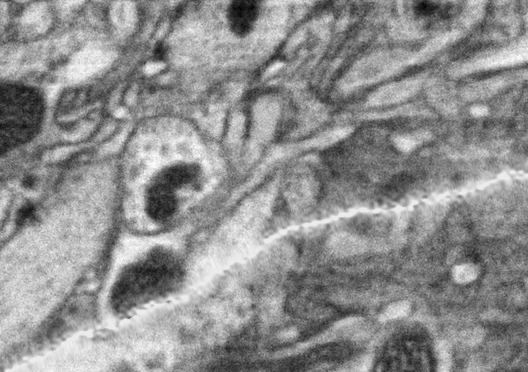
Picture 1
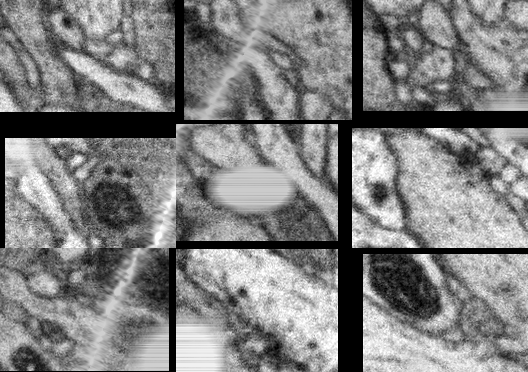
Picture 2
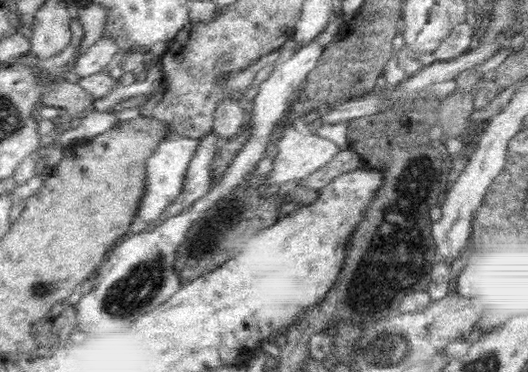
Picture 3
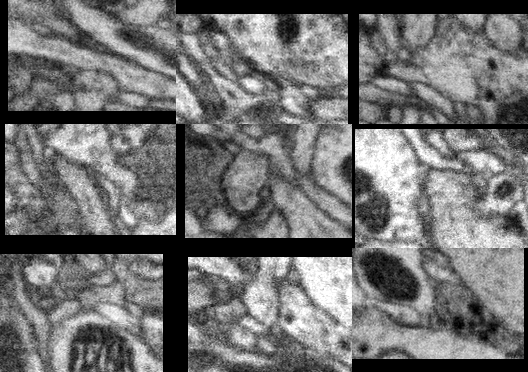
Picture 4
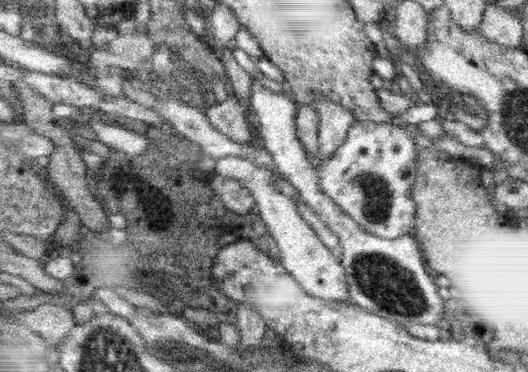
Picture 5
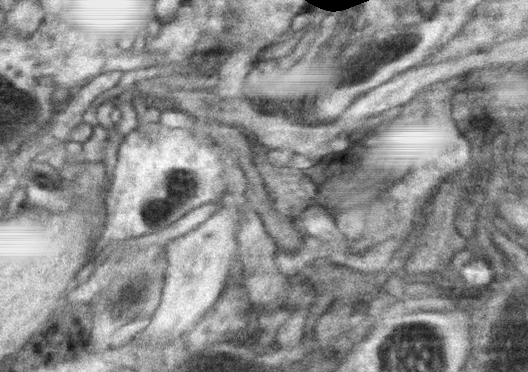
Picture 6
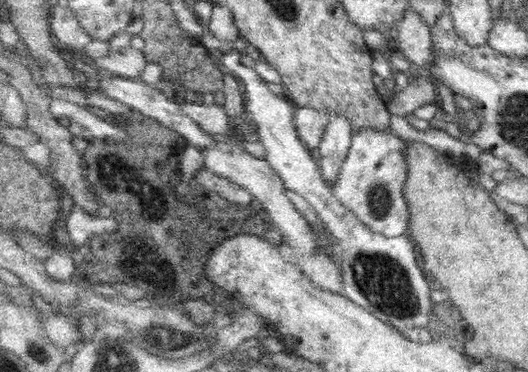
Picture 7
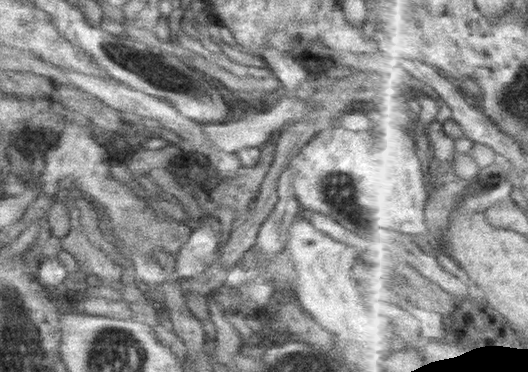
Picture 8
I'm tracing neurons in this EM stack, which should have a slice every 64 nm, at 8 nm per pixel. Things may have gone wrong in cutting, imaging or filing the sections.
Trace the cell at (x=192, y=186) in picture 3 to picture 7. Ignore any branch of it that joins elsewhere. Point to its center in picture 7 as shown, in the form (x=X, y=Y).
(x=336, y=148)

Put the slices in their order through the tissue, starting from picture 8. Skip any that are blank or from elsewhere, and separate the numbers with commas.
8, 6, 4, 1, 5, 7, 2, 3

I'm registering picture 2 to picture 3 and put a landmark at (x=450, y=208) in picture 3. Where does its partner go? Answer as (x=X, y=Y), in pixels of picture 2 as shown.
(x=76, y=236)

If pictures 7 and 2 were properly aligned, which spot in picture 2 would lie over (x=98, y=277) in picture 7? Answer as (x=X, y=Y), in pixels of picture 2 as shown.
(x=84, y=292)

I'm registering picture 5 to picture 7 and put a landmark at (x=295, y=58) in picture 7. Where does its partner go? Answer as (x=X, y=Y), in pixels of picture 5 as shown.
(x=299, y=56)

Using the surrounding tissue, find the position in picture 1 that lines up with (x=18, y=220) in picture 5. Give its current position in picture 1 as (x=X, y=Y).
(x=510, y=224)

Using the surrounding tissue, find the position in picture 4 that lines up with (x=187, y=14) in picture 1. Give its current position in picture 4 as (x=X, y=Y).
(x=343, y=30)

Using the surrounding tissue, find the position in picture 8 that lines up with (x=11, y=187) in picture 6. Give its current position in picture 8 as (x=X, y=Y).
(x=526, y=187)

